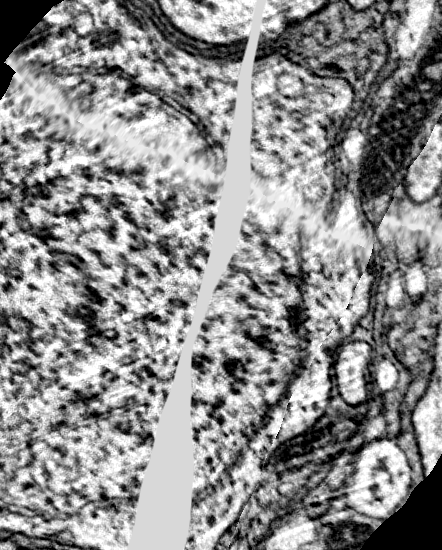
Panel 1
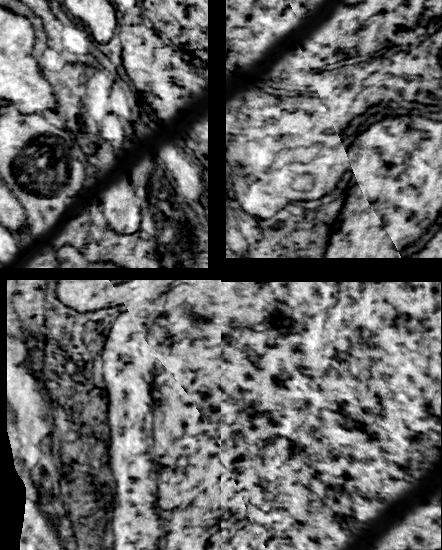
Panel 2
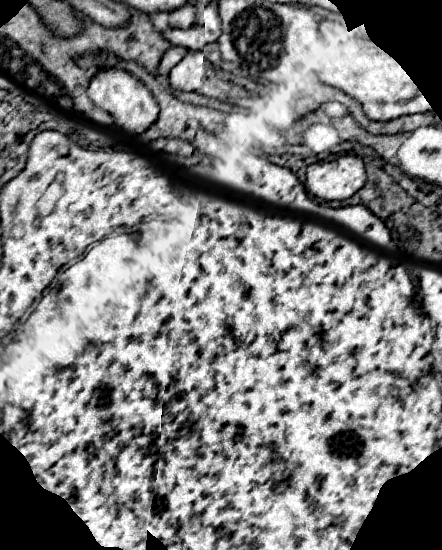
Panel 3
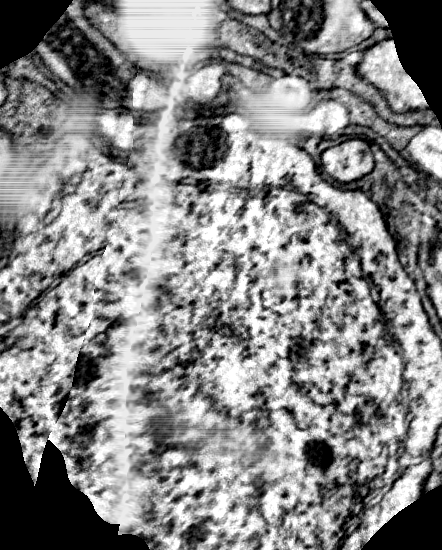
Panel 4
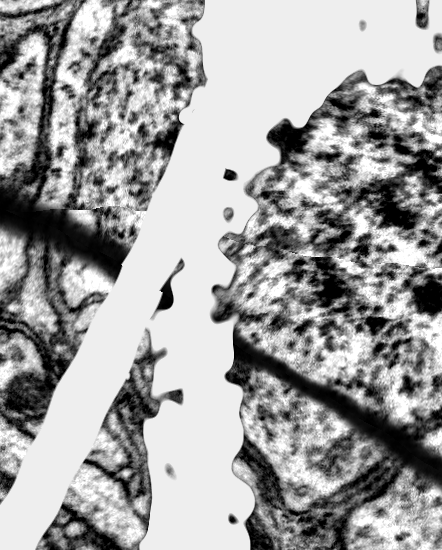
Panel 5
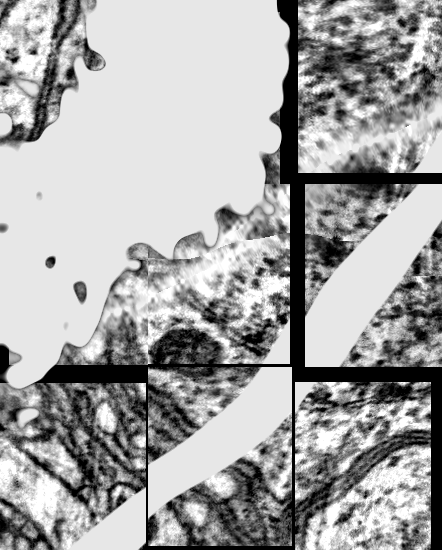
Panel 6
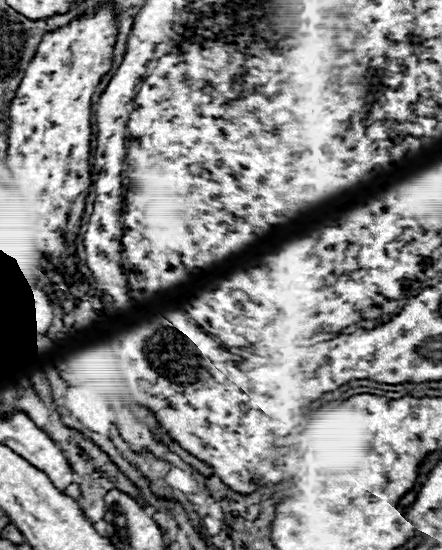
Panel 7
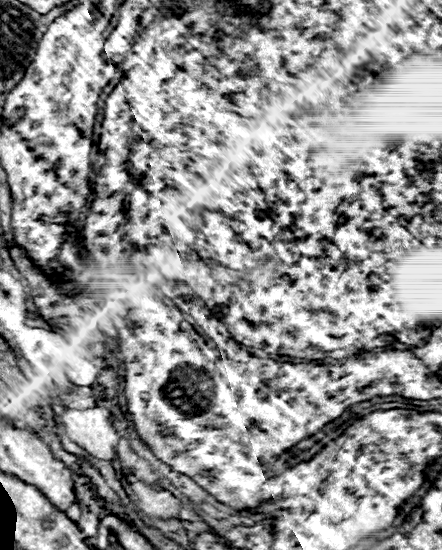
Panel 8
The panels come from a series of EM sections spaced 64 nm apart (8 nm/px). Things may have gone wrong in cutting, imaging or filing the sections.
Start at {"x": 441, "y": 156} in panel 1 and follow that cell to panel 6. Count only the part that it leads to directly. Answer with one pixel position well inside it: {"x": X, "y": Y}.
{"x": 166, "y": 539}

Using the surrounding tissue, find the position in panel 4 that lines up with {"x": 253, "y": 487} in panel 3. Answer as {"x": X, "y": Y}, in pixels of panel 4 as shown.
{"x": 232, "y": 487}

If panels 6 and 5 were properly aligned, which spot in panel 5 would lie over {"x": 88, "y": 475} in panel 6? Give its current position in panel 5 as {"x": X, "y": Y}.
{"x": 127, "y": 458}

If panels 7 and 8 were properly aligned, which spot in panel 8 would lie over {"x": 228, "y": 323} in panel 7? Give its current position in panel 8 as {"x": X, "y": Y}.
{"x": 254, "y": 331}

